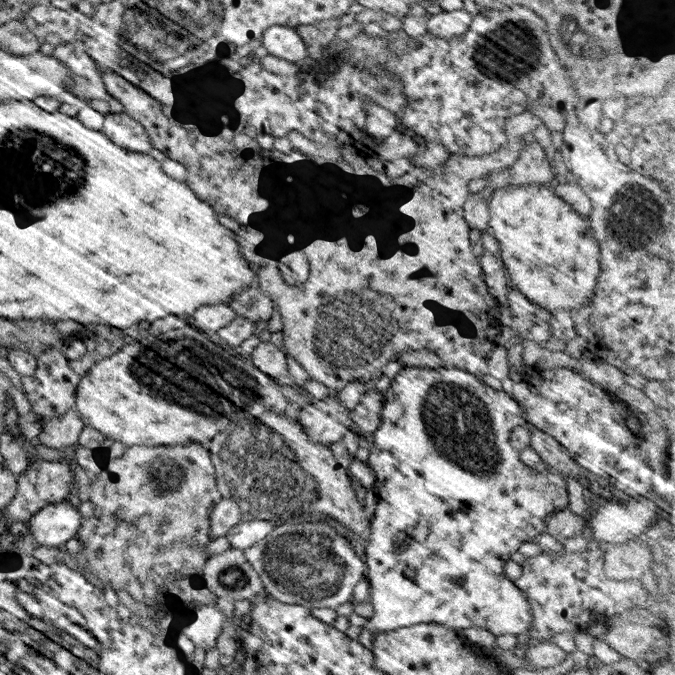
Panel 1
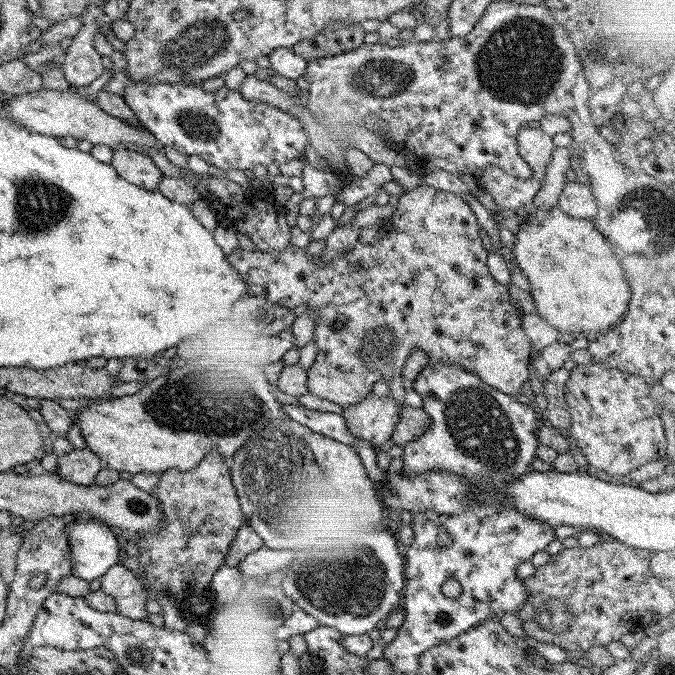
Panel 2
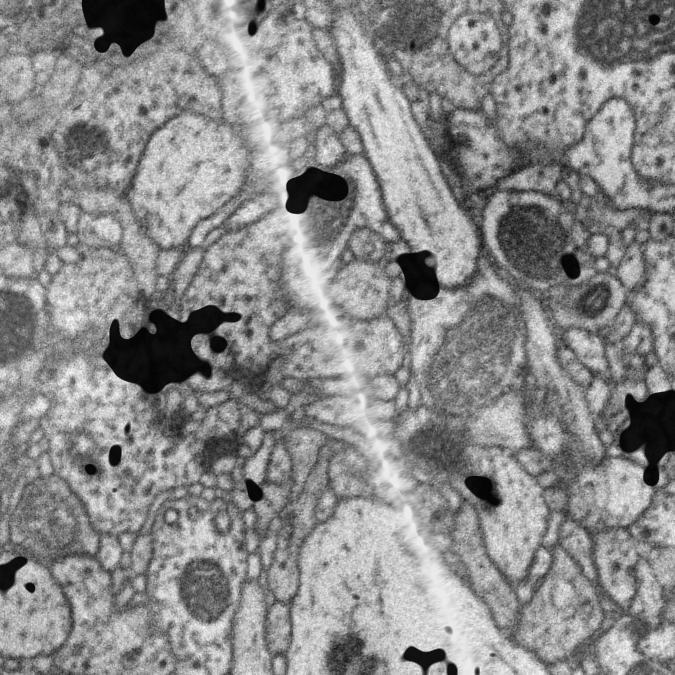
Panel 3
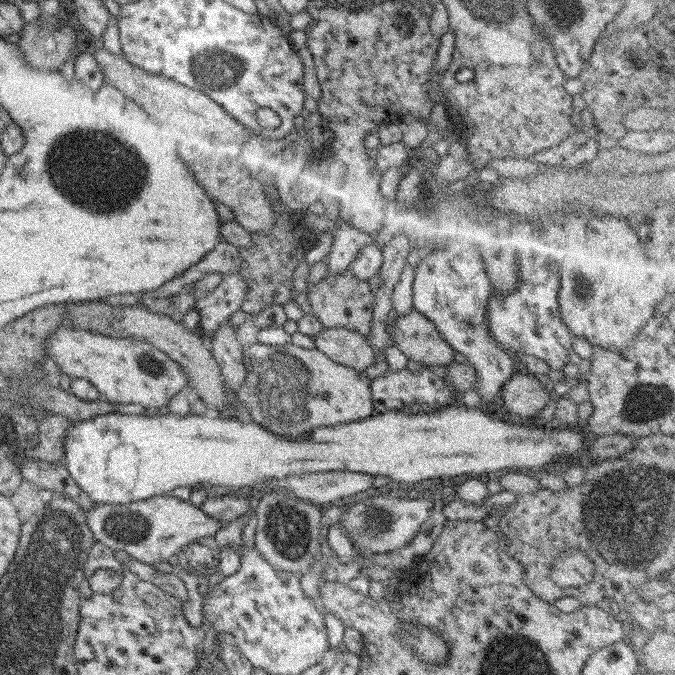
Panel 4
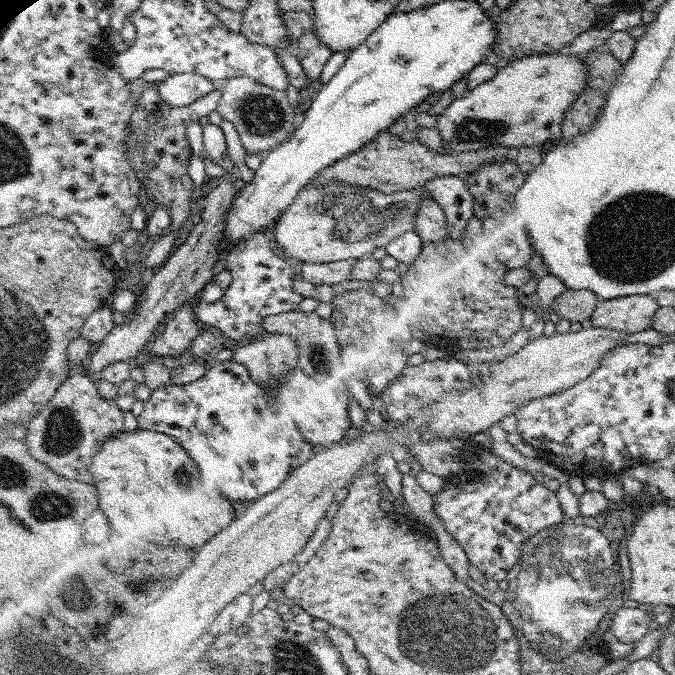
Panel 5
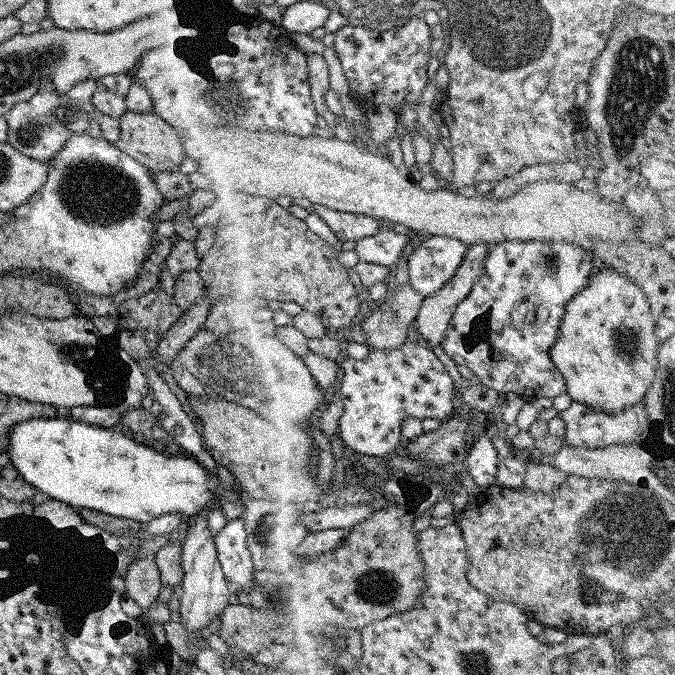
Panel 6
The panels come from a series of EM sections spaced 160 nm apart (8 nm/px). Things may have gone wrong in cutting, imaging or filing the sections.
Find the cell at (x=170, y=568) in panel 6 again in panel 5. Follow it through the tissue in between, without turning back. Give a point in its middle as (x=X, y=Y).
(x=313, y=53)

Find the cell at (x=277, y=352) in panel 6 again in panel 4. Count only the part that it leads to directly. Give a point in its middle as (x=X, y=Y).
(x=288, y=390)

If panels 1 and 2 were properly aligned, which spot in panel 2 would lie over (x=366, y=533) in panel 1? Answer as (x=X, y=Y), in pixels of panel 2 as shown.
(x=401, y=551)

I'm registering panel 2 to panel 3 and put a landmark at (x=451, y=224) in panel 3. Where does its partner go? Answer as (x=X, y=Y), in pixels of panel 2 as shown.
(x=403, y=510)

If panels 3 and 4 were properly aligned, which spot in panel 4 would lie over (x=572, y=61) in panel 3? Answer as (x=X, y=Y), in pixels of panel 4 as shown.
(x=511, y=644)

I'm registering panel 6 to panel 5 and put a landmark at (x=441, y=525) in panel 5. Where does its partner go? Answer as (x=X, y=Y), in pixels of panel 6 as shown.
(x=431, y=102)

